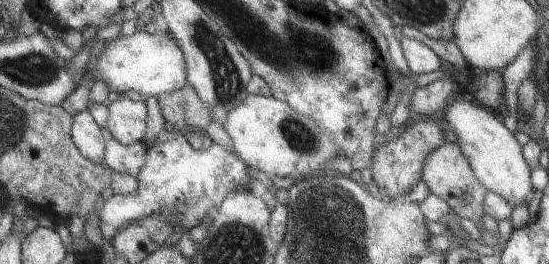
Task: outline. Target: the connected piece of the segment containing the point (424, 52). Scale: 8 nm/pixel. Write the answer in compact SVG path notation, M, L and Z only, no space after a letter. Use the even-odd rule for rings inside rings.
M400 35L406 64L412 74L428 74L441 69L440 57L422 41Z

